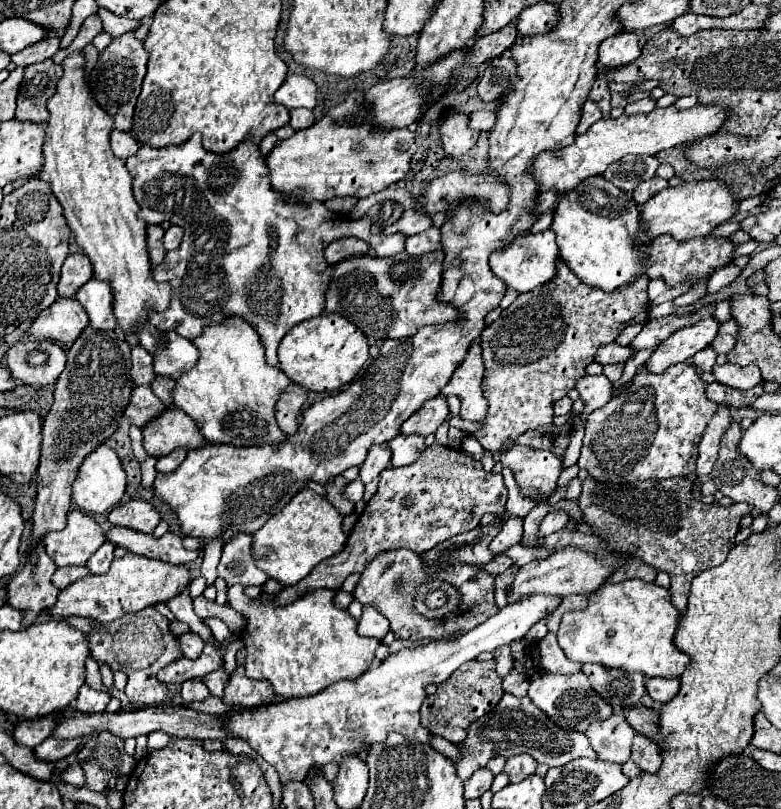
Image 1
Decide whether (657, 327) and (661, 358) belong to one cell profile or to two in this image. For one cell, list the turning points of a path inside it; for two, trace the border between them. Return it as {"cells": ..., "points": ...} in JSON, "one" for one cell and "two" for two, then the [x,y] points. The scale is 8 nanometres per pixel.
{"cells":"two","points":[[655,349],[666,338],[678,332],[678,330],[713,317]]}

